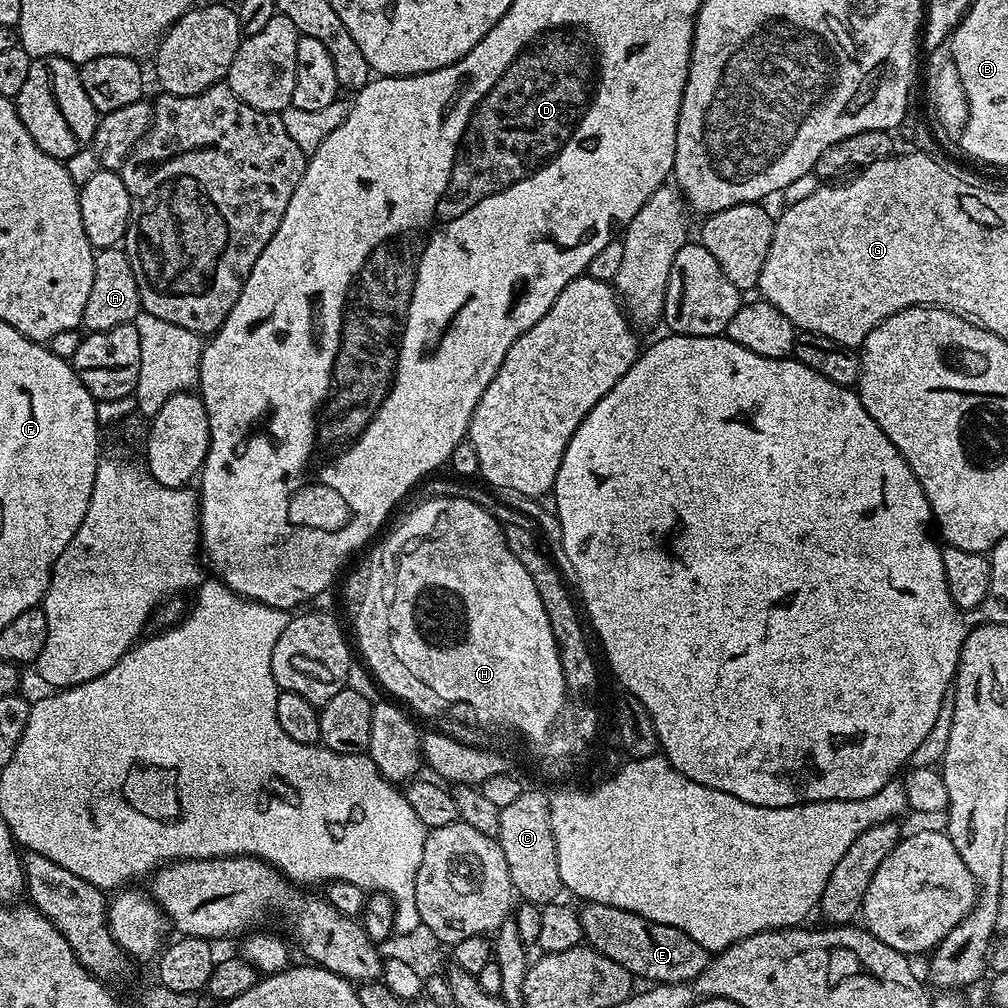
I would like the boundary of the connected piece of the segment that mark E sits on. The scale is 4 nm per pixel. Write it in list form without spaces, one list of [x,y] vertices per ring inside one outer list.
[[[587,901],[579,913],[585,941],[600,953],[606,954],[611,961],[618,962],[634,978],[644,978],[652,984],[691,983],[708,965],[708,951],[676,927],[651,922],[633,911],[596,901]]]

